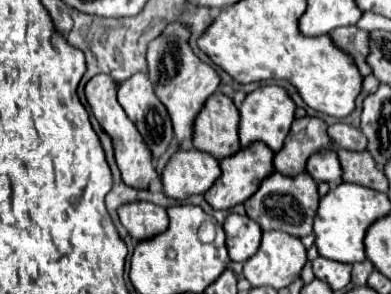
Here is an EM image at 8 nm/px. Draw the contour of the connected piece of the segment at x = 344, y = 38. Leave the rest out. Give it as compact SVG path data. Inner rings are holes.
M354 25L338 27L336 31L330 33L330 39L338 49L342 49L344 53L348 53L354 59L362 77L370 75L370 67L366 65L366 55L368 55L368 33L366 31L354 27Z

